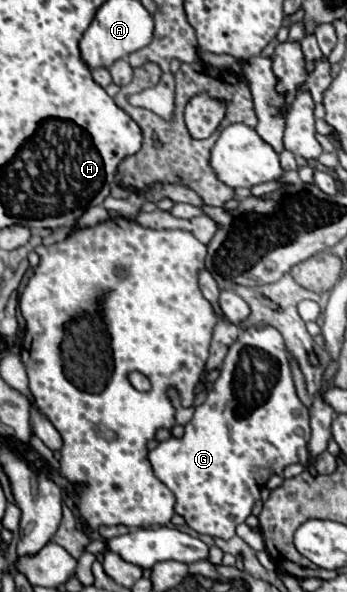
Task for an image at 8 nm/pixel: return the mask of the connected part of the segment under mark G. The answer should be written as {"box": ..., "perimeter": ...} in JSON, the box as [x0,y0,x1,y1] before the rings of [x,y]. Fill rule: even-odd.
{"box":[147,327,311,539],"perimeter":[[[249,327],[245,329],[237,339],[235,343],[229,347],[229,353],[221,365],[221,375],[219,379],[213,383],[211,391],[207,393],[205,401],[195,409],[195,415],[193,419],[185,425],[185,433],[183,437],[169,437],[167,441],[161,441],[153,451],[149,451],[147,455],[147,461],[151,463],[153,467],[153,473],[155,477],[175,495],[175,513],[181,515],[185,519],[185,523],[197,531],[197,533],[205,533],[205,535],[211,535],[211,537],[221,537],[221,539],[231,539],[235,537],[235,527],[239,523],[243,523],[247,519],[247,515],[251,513],[251,507],[253,503],[259,499],[259,491],[261,487],[269,481],[269,477],[273,473],[283,473],[283,469],[291,463],[307,463],[307,441],[311,437],[311,427],[309,427],[309,411],[300,401],[296,387],[293,382],[293,375],[291,365],[288,360],[288,353],[281,334],[273,327],[265,327],[265,329],[255,329],[255,327]]]}

